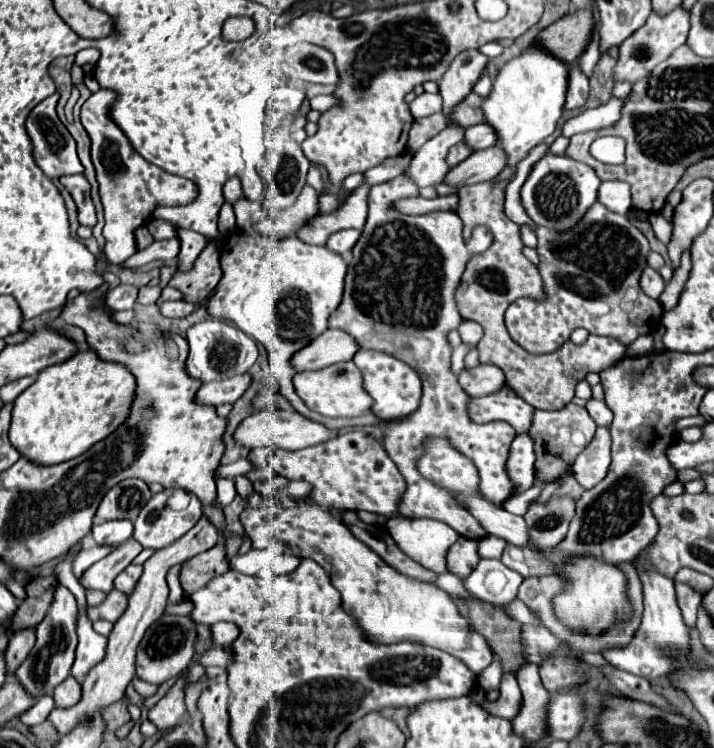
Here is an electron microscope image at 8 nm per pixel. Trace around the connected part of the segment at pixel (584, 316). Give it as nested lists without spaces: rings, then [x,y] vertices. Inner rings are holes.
[[[596,202],[584,216],[584,220],[574,226],[574,230],[568,232],[552,232],[546,228],[536,230],[538,236],[538,256],[540,256],[540,276],[544,280],[546,298],[536,302],[530,298],[516,300],[506,310],[506,326],[514,342],[518,342],[524,350],[532,354],[544,354],[554,352],[566,342],[574,328],[586,328],[590,334],[600,336],[612,336],[620,342],[632,344],[638,336],[650,334],[656,330],[664,308],[658,300],[652,300],[646,296],[640,288],[640,274],[646,268],[646,254],[650,252],[646,236],[630,226],[630,220],[626,216],[614,214],[612,210],[606,210],[600,202]]]

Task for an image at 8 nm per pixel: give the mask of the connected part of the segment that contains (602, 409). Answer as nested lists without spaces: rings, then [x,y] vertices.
[[[590,398],[590,400],[586,402],[586,410],[590,412],[590,418],[592,418],[598,426],[610,426],[610,422],[612,422],[612,410],[606,406],[606,402]]]

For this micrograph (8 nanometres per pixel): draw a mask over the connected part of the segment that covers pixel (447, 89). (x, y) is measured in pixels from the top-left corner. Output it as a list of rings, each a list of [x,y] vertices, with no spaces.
[[[466,50],[462,52],[452,66],[448,68],[448,72],[444,74],[442,82],[440,82],[440,96],[444,98],[444,114],[448,124],[458,124],[452,120],[452,112],[454,106],[458,106],[458,102],[462,102],[462,98],[466,98],[474,84],[478,82],[478,78],[484,74],[486,66],[488,66],[488,56],[484,56],[480,50]]]

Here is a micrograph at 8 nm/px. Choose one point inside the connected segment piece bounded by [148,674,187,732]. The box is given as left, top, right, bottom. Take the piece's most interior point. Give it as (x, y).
(170, 710)

